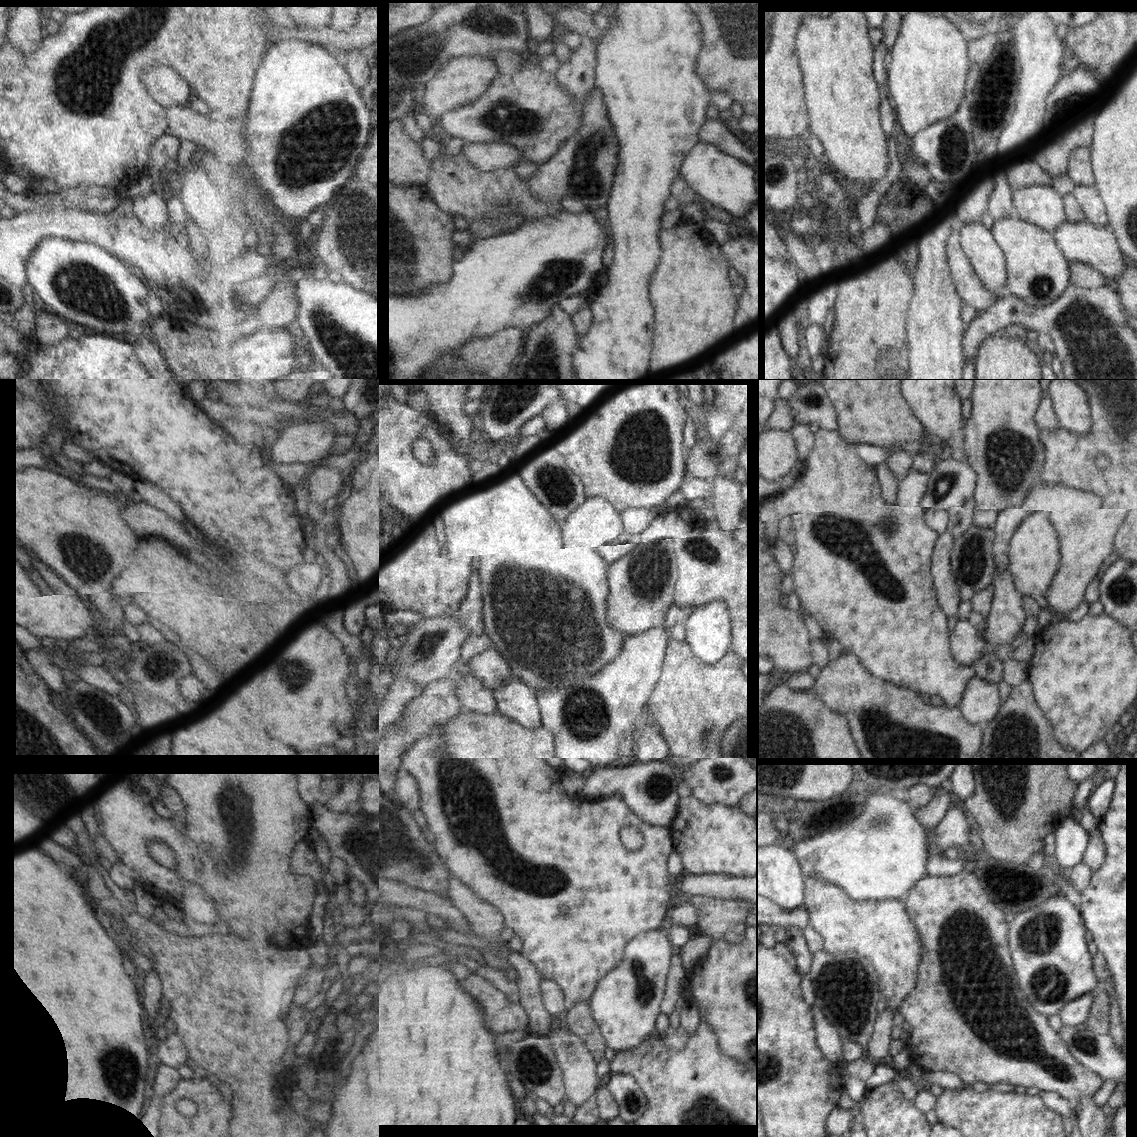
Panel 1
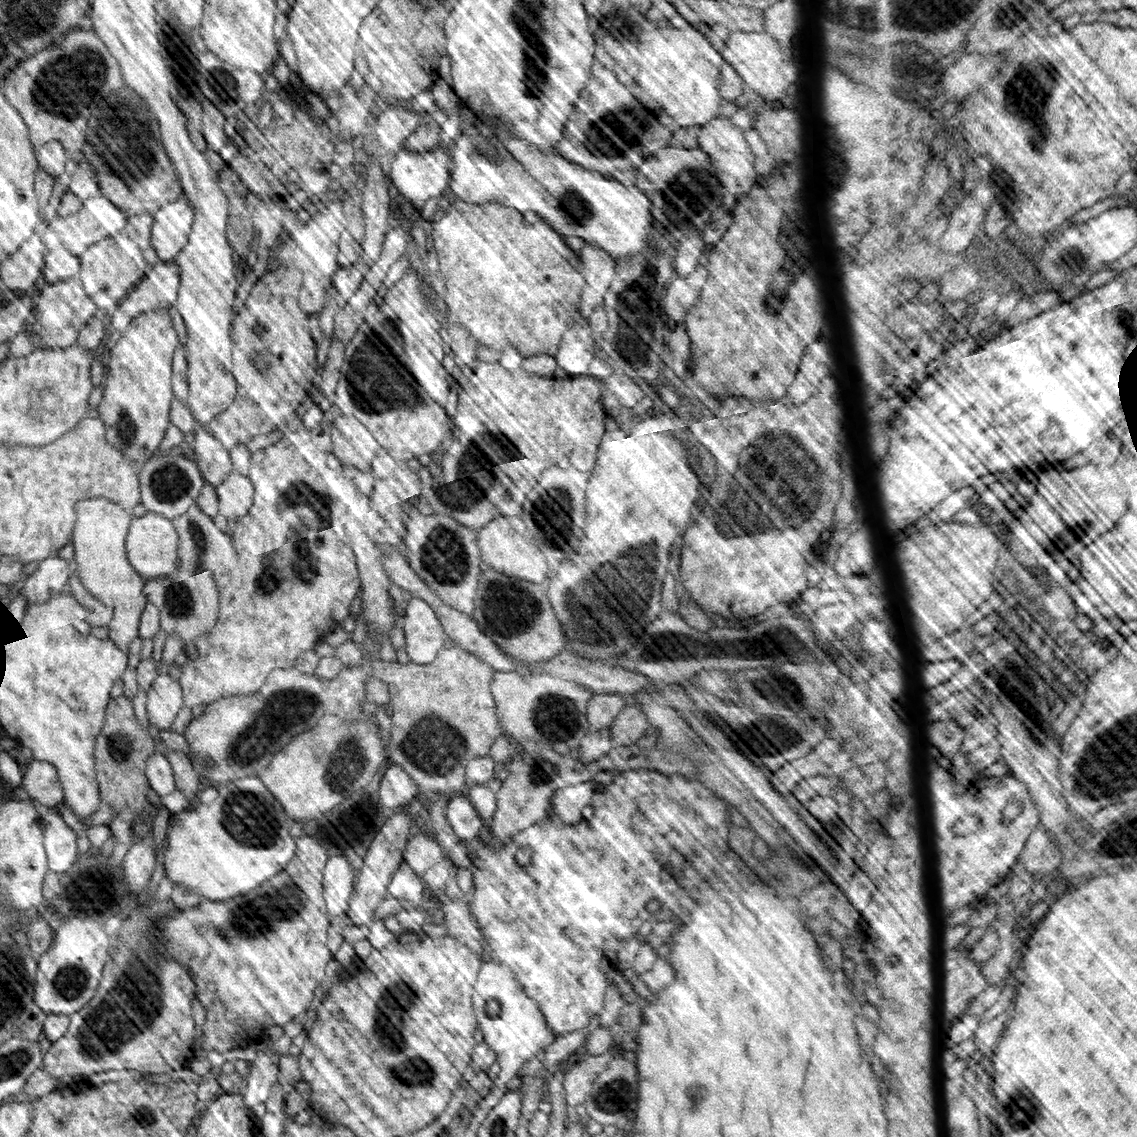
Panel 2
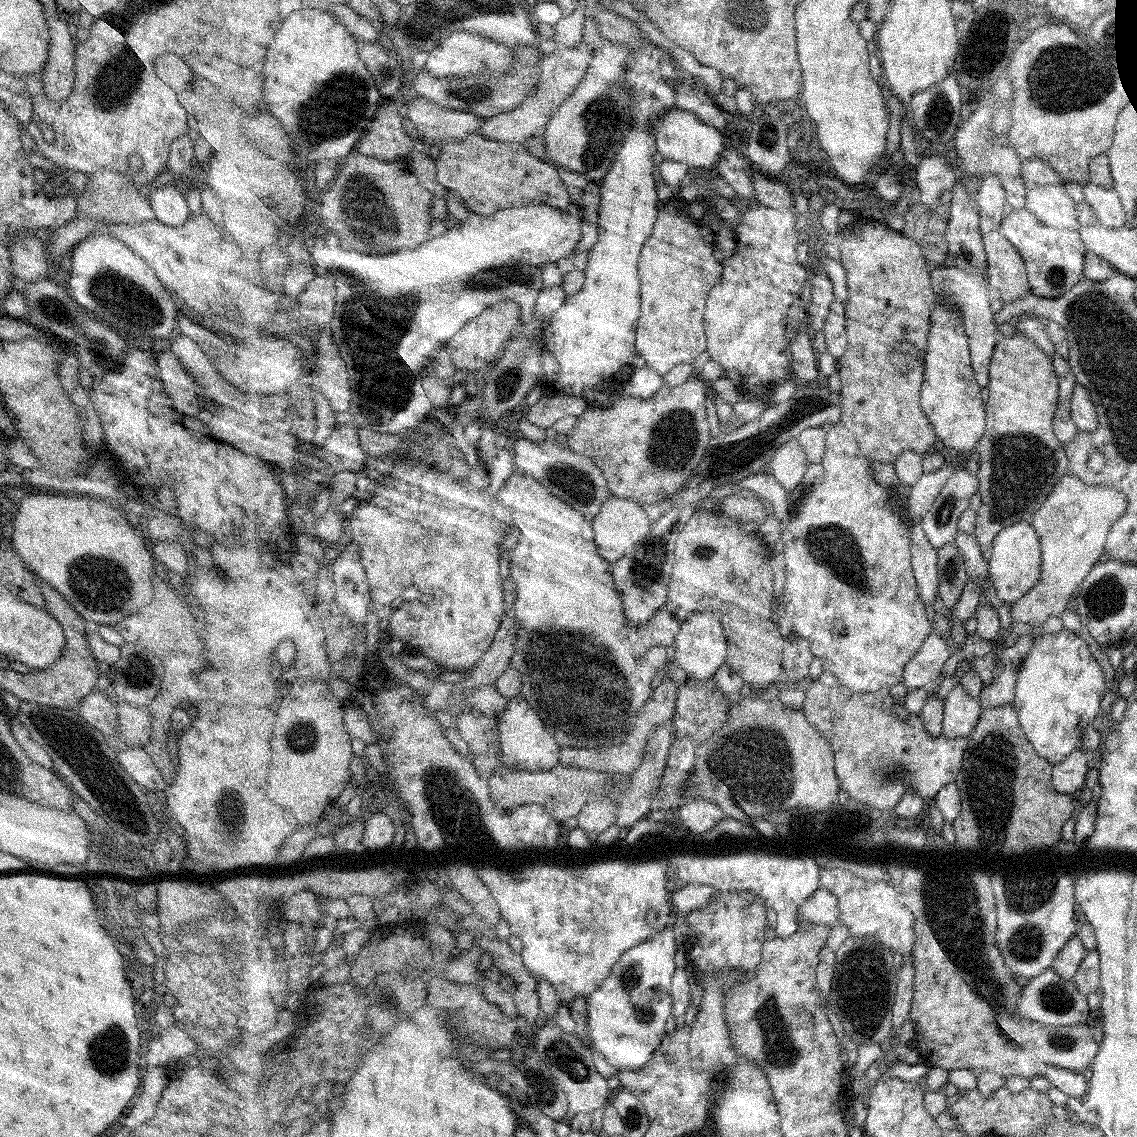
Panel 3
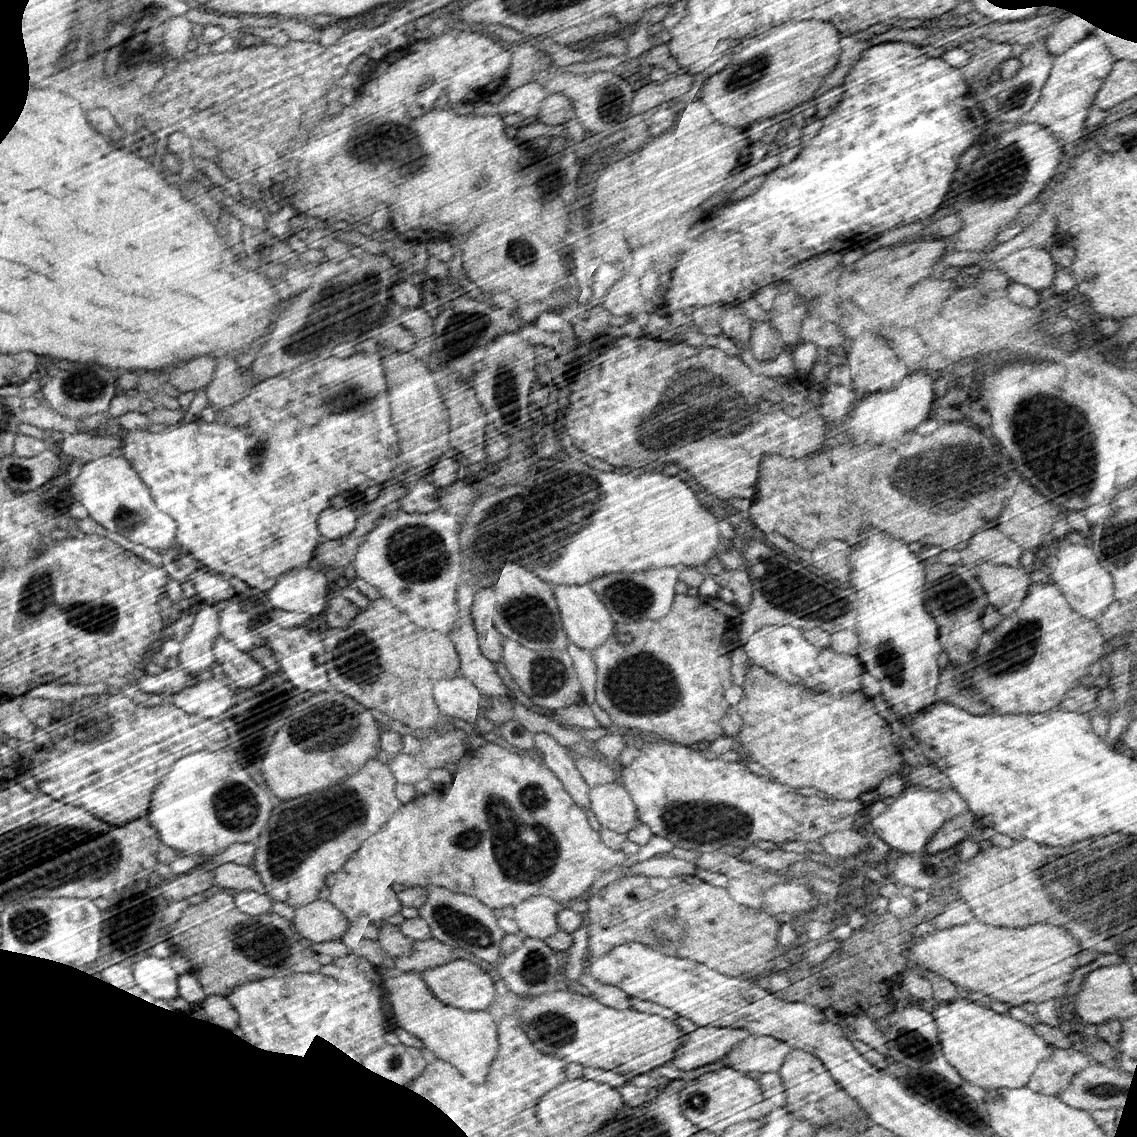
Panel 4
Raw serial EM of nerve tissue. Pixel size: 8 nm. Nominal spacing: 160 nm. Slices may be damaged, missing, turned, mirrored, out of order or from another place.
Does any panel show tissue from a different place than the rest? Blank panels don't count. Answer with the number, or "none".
none

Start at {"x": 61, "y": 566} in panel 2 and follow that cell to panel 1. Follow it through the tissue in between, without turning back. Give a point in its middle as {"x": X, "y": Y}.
{"x": 1132, "y": 594}

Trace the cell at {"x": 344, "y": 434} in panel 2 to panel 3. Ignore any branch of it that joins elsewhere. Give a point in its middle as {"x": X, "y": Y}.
{"x": 790, "y": 464}

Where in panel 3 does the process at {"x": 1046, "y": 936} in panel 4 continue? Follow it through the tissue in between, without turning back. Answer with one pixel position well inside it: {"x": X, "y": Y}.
{"x": 852, "y": 122}

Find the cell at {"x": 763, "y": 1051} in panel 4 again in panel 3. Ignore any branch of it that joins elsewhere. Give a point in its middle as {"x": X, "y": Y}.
{"x": 1008, "y": 273}

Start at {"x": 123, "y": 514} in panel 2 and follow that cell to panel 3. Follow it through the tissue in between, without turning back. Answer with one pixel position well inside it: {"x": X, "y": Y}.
{"x": 1070, "y": 547}

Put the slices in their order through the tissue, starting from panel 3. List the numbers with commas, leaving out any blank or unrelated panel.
3, 1, 4, 2

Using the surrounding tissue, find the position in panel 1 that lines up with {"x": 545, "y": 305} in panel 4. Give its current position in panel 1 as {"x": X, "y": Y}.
{"x": 325, "y": 641}

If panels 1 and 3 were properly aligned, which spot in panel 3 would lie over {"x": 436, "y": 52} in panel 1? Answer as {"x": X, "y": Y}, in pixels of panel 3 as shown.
{"x": 426, "y": 30}

